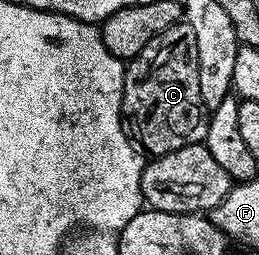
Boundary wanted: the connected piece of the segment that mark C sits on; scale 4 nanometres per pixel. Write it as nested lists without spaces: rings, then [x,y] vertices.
[[[182,21],[163,29],[159,37],[151,37],[143,45],[143,53],[128,60],[121,118],[129,138],[149,157],[205,142],[209,115],[201,103],[199,49],[195,45],[195,29],[189,23]]]

